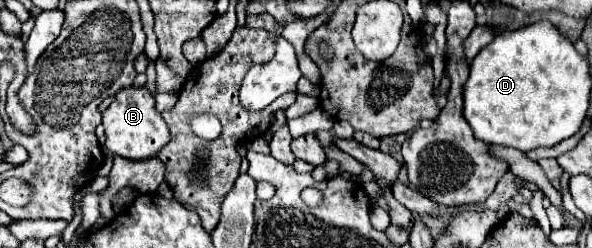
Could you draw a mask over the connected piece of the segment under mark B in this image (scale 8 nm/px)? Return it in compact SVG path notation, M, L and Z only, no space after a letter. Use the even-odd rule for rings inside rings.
M128 87L116 93L110 107L102 113L102 125L106 129L104 145L114 155L122 155L126 159L150 159L170 141L168 125L156 111L154 97L146 87Z

